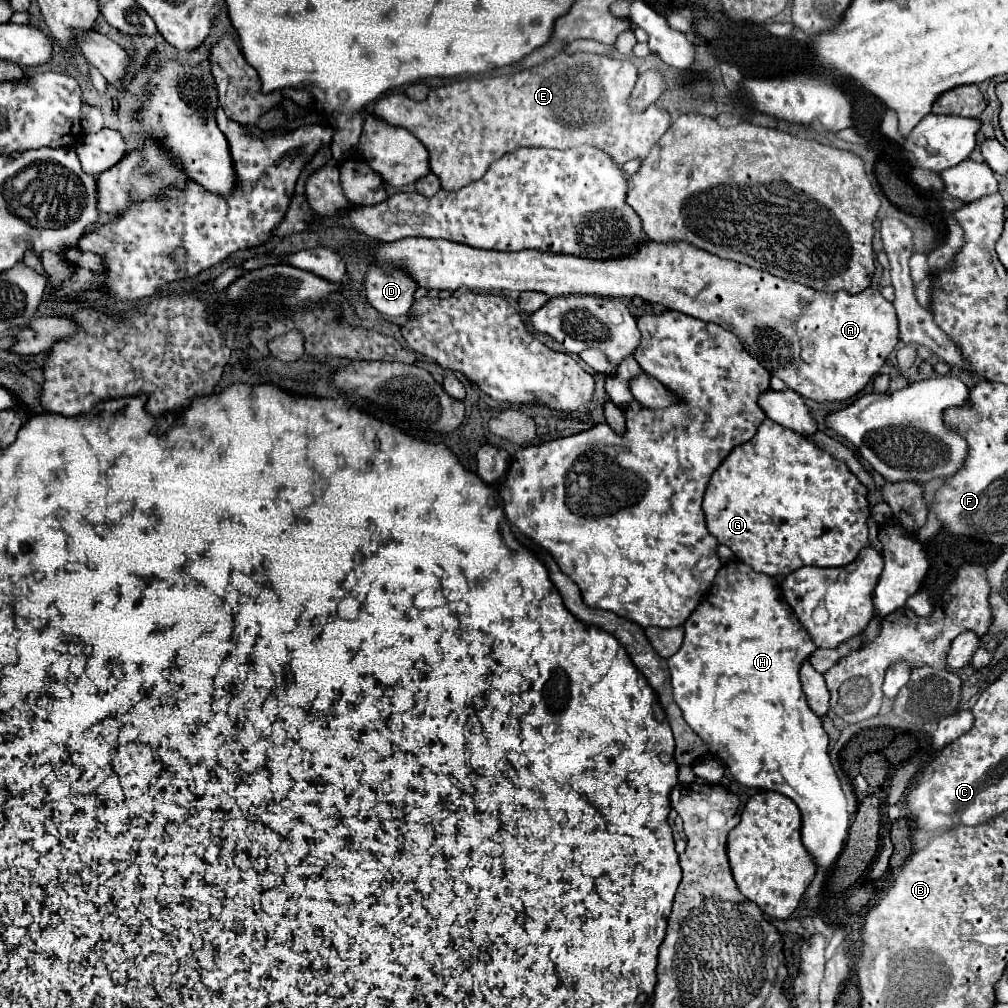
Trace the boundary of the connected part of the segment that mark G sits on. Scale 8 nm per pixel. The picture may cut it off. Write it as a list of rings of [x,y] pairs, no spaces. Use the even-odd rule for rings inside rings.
[[[764,419],[756,435],[738,447],[724,459],[710,479],[704,495],[704,513],[708,531],[746,565],[758,573],[772,577],[786,577],[788,573],[804,567],[844,567],[852,563],[868,543],[868,489],[858,481],[850,467],[818,445],[814,445],[802,433],[776,425]]]

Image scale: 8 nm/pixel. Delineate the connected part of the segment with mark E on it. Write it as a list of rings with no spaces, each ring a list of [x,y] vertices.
[[[558,53],[556,57],[540,63],[540,65],[534,65],[530,69],[524,69],[524,71],[518,71],[514,75],[504,75],[504,77],[490,77],[486,79],[476,79],[476,77],[464,77],[464,79],[458,79],[454,83],[446,83],[446,85],[440,85],[440,87],[432,87],[428,97],[424,101],[412,101],[408,99],[404,93],[392,93],[392,95],[386,95],[382,97],[376,107],[374,107],[374,113],[378,117],[382,117],[384,121],[388,121],[390,125],[398,125],[398,127],[404,127],[408,129],[410,133],[414,133],[422,143],[424,147],[430,151],[430,169],[434,171],[434,175],[440,179],[442,183],[442,189],[444,191],[458,191],[462,189],[464,185],[480,179],[486,169],[490,167],[492,161],[500,159],[502,155],[506,153],[512,153],[514,149],[518,147],[554,147],[554,149],[570,149],[570,147],[578,147],[578,145],[594,145],[606,153],[610,153],[612,161],[616,165],[624,165],[626,161],[630,159],[646,159],[654,141],[658,141],[666,129],[670,127],[670,113],[658,105],[650,105],[646,107],[644,111],[630,111],[630,105],[628,105],[628,99],[630,99],[630,93],[634,89],[634,83],[636,83],[636,77],[638,77],[638,69],[630,63],[630,61],[624,61],[624,59],[610,59],[610,57],[604,57],[604,55],[598,55],[598,57],[574,57],[574,55],[568,55],[568,53]]]

